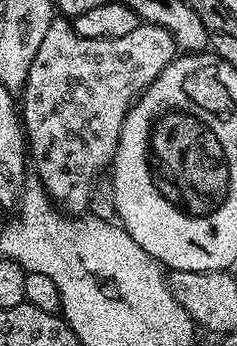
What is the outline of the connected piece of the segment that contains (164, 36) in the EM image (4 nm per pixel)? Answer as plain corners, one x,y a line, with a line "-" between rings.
54,18
50,22
50,30
46,30
38,54
34,54
34,62
30,62
30,74
26,74
22,89
24,101
19,101
18,115
31,167
32,164
36,167
36,176
40,179
39,187
61,212
84,214
89,211
98,184
96,179
111,169
128,109
177,55
170,30
162,26
141,22
134,34
126,34
123,38
82,38
67,19

